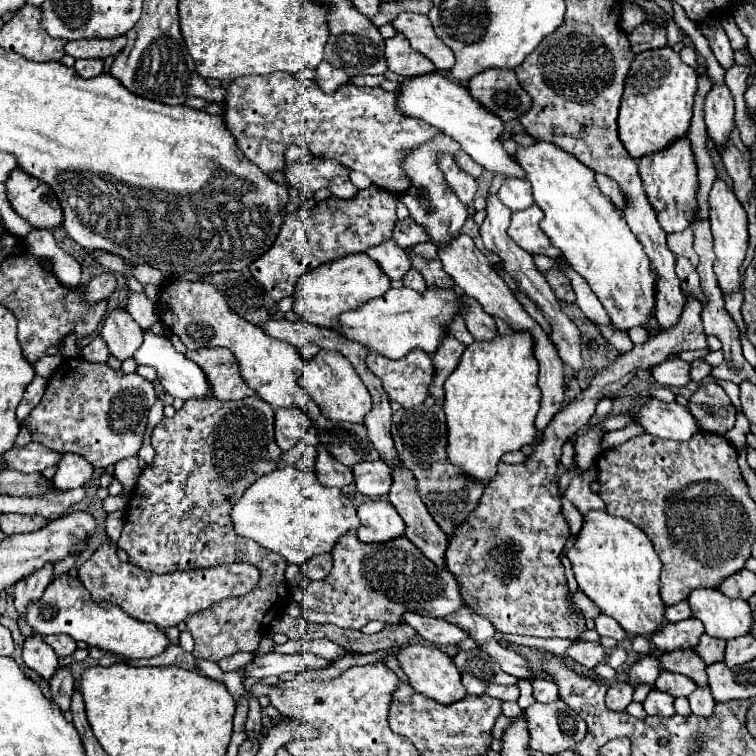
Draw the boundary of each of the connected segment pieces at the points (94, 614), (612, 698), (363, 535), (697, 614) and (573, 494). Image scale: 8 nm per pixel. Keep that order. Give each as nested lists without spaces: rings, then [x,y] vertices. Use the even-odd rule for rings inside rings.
[[[69,574],[51,580],[43,598],[37,604],[31,604],[31,610],[27,612],[27,622],[35,628],[35,632],[43,636],[67,634],[77,642],[85,642],[87,646],[95,646],[105,652],[121,654],[125,658],[137,658],[137,660],[159,656],[171,644],[167,634],[159,630],[155,624],[139,622],[127,616],[117,606],[111,606],[109,602],[99,602],[99,604],[93,602],[91,596],[87,594],[87,588]]]
[[[617,680],[607,690],[607,706],[611,710],[625,710],[631,704],[631,700],[633,700],[634,690],[635,688],[631,684]]]
[[[385,498],[361,504],[357,508],[357,516],[361,520],[361,526],[357,530],[361,542],[387,542],[391,538],[403,536],[405,522]]]
[[[715,588],[691,590],[687,598],[693,618],[701,620],[705,634],[731,640],[743,636],[751,628],[751,610],[745,600],[727,598]]]
[[[581,474],[571,476],[571,482],[565,490],[565,498],[571,500],[581,510],[581,514],[585,514],[591,508],[605,508],[603,500],[595,492],[591,492],[589,482],[581,480]]]

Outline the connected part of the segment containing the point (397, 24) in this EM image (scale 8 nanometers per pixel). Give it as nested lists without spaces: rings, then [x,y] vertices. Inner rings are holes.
[[[403,12],[391,22],[391,26],[397,30],[397,34],[403,34],[411,42],[413,50],[427,56],[437,70],[451,70],[453,54],[447,46],[443,46],[443,42],[439,42],[439,38],[435,38],[427,16]]]

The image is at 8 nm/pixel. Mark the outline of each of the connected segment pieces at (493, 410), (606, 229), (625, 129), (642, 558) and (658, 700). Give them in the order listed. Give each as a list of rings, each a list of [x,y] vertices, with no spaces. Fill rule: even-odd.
[[[527,330],[493,340],[475,340],[467,346],[461,362],[445,380],[445,414],[447,414],[447,456],[467,474],[487,482],[505,452],[519,450],[535,440],[535,416],[541,404],[537,386],[539,364],[533,354],[533,338]]]
[[[535,142],[533,146],[519,146],[515,154],[519,166],[525,170],[527,180],[533,186],[533,202],[543,210],[543,220],[539,222],[541,230],[551,238],[551,242],[561,250],[567,264],[581,274],[591,290],[597,294],[597,298],[603,302],[603,308],[607,310],[611,318],[611,328],[627,332],[633,326],[645,326],[653,318],[653,306],[655,306],[655,274],[649,270],[649,258],[643,254],[643,246],[631,234],[625,216],[603,198],[603,192],[597,188],[595,172],[587,170],[573,154],[567,154],[559,146],[551,142]]]
[[[669,46],[637,54],[625,80],[625,92],[619,108],[619,138],[631,158],[641,158],[667,148],[689,130],[693,116],[693,96],[697,92],[695,68],[681,62]]]
[[[591,510],[583,516],[583,528],[577,534],[573,546],[565,552],[565,556],[571,562],[579,590],[589,600],[593,600],[601,608],[603,614],[615,618],[627,634],[649,636],[655,630],[659,630],[659,626],[663,626],[665,604],[659,598],[659,574],[661,574],[663,564],[659,562],[659,556],[655,554],[651,540],[639,526],[631,524],[627,518],[611,516],[605,510]]]
[[[651,690],[643,702],[645,706],[645,712],[647,714],[655,714],[655,716],[671,716],[675,714],[675,708],[673,708],[673,698],[661,690]]]

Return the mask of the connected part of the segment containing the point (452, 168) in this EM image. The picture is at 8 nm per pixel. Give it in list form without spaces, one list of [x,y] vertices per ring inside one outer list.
[[[453,156],[439,158],[439,166],[445,172],[445,180],[451,184],[451,190],[457,194],[457,198],[465,206],[469,206],[473,202],[473,198],[475,198],[477,182],[469,174],[463,174],[463,170],[459,170],[459,166],[455,166]]]

